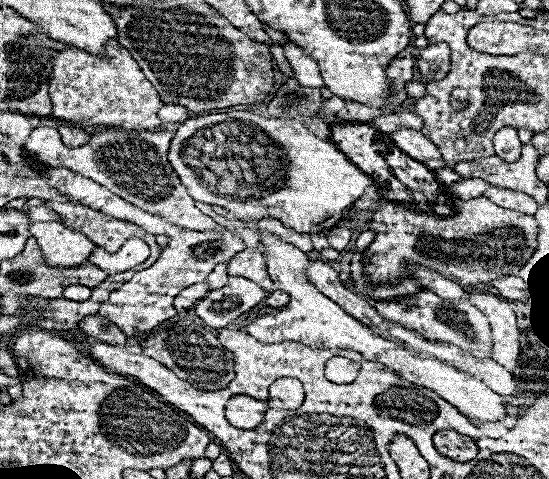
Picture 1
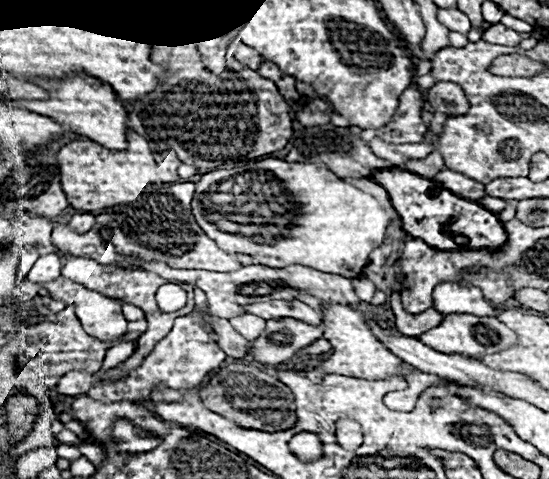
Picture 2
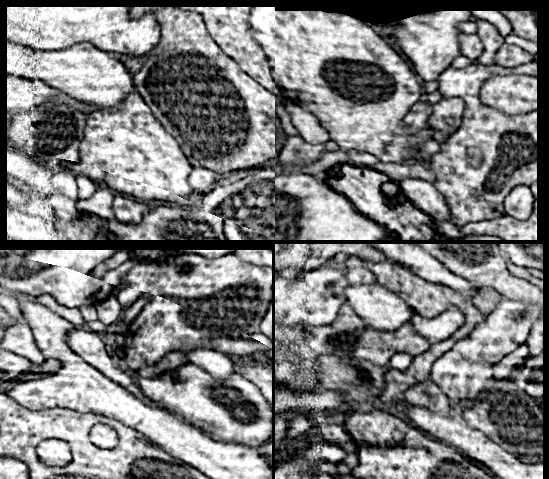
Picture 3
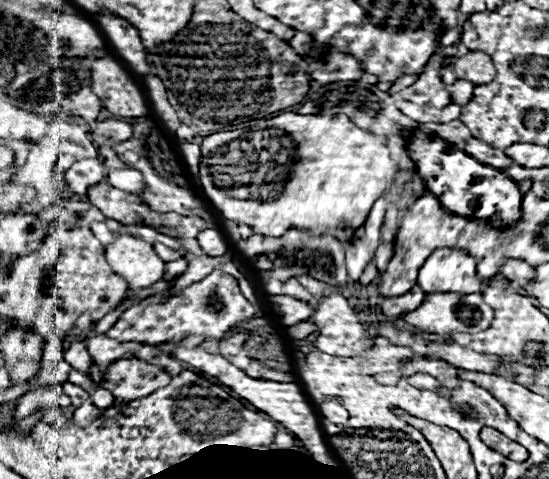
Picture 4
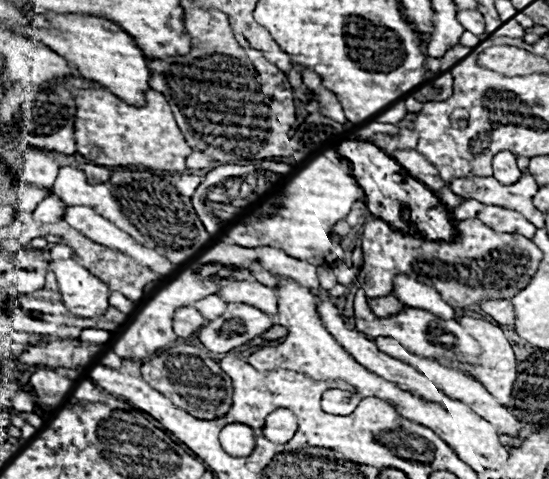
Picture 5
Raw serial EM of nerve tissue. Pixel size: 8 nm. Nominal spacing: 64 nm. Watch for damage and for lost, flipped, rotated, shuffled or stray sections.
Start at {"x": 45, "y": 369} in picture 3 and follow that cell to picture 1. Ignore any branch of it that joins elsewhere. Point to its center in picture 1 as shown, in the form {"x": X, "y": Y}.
{"x": 279, "y": 299}

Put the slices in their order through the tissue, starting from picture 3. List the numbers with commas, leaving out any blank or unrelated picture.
3, 1, 5, 2, 4

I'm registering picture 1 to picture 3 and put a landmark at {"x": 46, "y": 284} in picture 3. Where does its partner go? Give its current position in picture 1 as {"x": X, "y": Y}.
{"x": 274, "y": 208}

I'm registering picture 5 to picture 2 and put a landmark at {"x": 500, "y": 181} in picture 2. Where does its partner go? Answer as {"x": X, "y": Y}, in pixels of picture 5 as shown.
{"x": 464, "y": 178}

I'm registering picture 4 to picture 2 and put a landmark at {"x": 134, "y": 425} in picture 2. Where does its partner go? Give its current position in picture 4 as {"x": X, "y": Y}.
{"x": 141, "y": 366}

